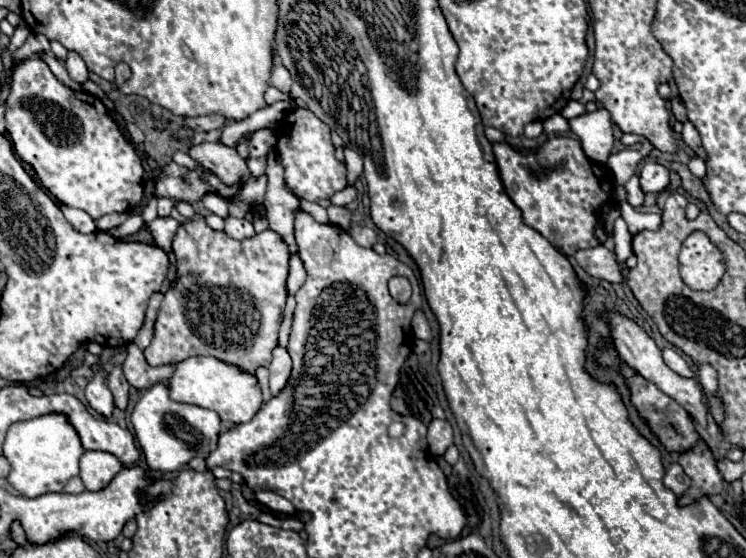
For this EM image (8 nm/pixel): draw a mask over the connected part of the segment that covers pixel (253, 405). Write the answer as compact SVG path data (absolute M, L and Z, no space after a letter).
M194 356L176 364L176 374L168 384L170 384L172 400L210 408L218 412L222 420L228 420L234 424L250 422L252 414L256 414L256 410L262 404L262 390L256 374L246 372L236 364L228 364L214 356Z

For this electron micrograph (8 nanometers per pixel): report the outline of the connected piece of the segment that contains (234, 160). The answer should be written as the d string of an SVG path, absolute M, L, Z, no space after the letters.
M192 144L188 150L190 158L214 172L222 182L246 182L250 171L244 158L224 144Z

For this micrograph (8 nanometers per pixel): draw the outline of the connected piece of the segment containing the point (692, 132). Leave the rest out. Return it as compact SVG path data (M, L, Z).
M684 122L684 130L682 130L682 138L684 138L684 142L696 152L696 156L698 158L702 158L702 160L708 160L708 154L706 154L706 150L702 148L702 140L700 140L700 134L698 134L698 130L690 124L690 122Z

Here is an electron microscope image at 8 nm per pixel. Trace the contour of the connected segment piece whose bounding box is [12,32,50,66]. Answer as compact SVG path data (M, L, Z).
M30 34L28 36L28 40L24 42L24 46L12 56L12 62L14 62L14 66L16 66L16 62L18 60L24 60L24 58L30 58L32 54L36 54L36 52L40 52L40 50L44 50L44 52L50 52L50 42L48 42L48 38L44 36L44 34Z

